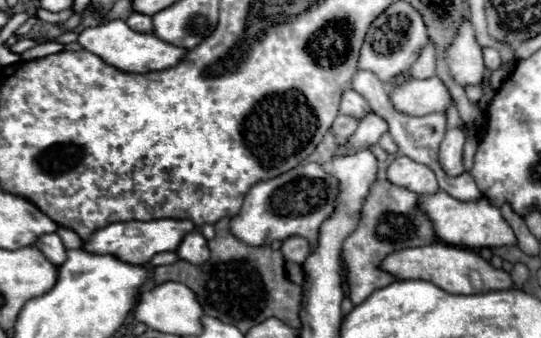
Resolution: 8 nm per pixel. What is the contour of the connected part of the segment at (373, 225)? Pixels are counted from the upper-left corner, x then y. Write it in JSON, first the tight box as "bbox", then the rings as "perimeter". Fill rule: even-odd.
{"bbox":[342,181,436,305],"perimeter":[[[374,181],[374,185],[370,187],[370,193],[362,207],[358,229],[350,237],[346,237],[342,251],[342,265],[346,269],[346,279],[348,279],[348,293],[354,305],[362,303],[362,299],[368,299],[374,289],[386,287],[386,283],[396,281],[394,275],[378,269],[380,261],[386,255],[404,247],[422,247],[426,243],[436,241],[430,221],[414,207],[416,201],[418,195],[406,191],[404,187],[392,185],[390,181]]]}

